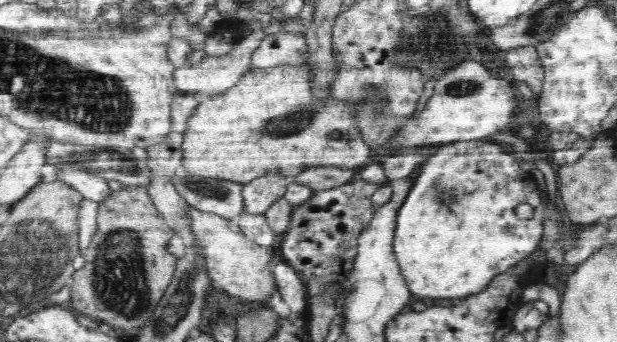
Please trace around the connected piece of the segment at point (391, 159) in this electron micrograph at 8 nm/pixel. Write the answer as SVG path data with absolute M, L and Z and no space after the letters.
M432 144L417 149L412 149L408 154L388 154L378 159L379 165L383 168L387 183L406 178L422 161L428 160L440 145Z

